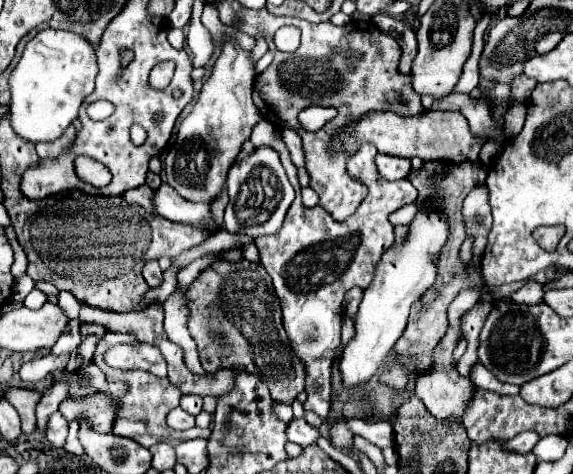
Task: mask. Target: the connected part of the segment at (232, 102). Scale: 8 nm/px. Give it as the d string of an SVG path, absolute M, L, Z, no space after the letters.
M227 39L219 59L215 61L215 65L211 69L211 77L203 83L203 89L199 93L199 99L197 99L193 111L181 121L181 125L177 129L175 143L169 147L169 151L165 155L167 183L181 197L185 197L189 201L207 201L209 203L225 187L225 179L227 179L229 167L235 163L237 153L241 151L243 143L249 139L251 129L261 119L261 115L259 115L259 111L257 111L257 107L253 105L253 99L251 99L253 81L255 81L255 63L251 61L251 53L241 49L239 45L235 45L233 41Z

